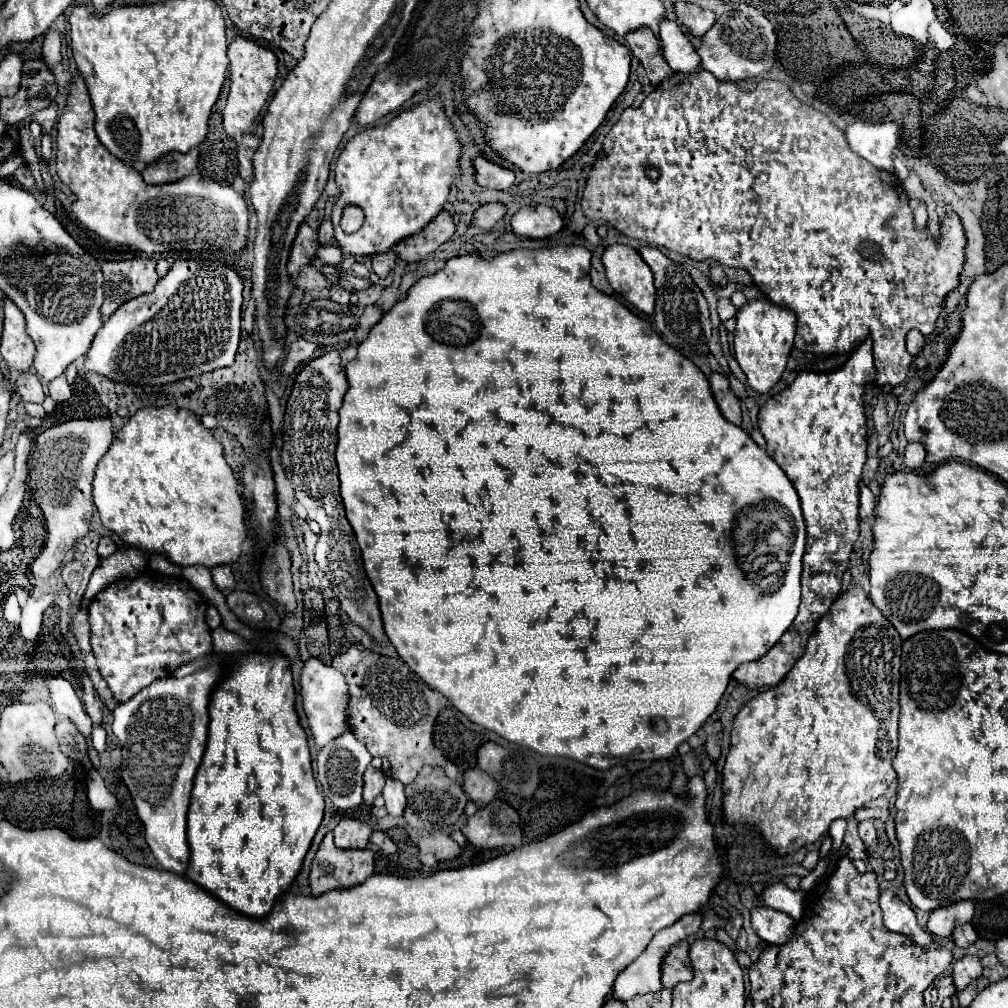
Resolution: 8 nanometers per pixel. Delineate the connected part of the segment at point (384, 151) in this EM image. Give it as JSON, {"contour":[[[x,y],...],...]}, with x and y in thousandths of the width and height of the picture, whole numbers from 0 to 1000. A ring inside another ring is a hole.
{"contour":[[[429,95],[415,105],[397,111],[381,125],[373,125],[353,133],[343,143],[333,161],[333,183],[337,187],[337,194],[329,206],[329,222],[337,246],[351,254],[369,254],[375,250],[385,250],[397,238],[417,230],[438,210],[450,179],[456,177],[456,153],[458,143],[454,141],[454,131],[442,115],[437,95]],[[343,202],[353,202],[363,212],[359,226],[351,232],[343,232],[337,226],[337,214]]]}

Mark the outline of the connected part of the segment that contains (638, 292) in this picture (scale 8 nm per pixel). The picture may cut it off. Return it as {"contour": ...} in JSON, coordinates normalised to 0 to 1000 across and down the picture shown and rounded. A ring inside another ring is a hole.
{"contour":[[[605,242],[605,244],[601,244],[601,248],[597,252],[597,262],[601,264],[601,274],[603,274],[603,280],[609,286],[609,290],[617,292],[633,308],[647,312],[647,308],[649,308],[649,274],[647,274],[647,268],[643,266],[643,262],[637,258],[637,254],[621,242]]]}

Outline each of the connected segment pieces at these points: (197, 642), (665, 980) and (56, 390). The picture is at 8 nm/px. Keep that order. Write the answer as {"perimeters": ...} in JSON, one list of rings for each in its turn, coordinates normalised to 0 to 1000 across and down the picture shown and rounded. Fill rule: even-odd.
{"perimeters":[[[[145,567],[139,569],[137,573],[115,575],[109,581],[105,581],[99,589],[95,589],[87,601],[87,615],[91,621],[89,637],[99,669],[107,677],[111,690],[117,696],[127,696],[133,688],[137,688],[153,675],[167,673],[181,659],[206,651],[210,647],[210,633],[208,633],[208,623],[202,615],[204,603],[206,597],[202,595],[202,591],[194,587],[190,581],[187,581],[183,575],[159,573],[159,569],[155,567]]],[[[677,933],[677,937],[669,937],[661,952],[657,952],[657,978],[669,980],[681,972],[687,972],[687,962],[683,954],[683,933]]],[[[63,373],[54,375],[54,377],[48,381],[48,387],[50,387],[50,395],[52,395],[54,399],[63,399],[63,397],[67,397],[67,395],[71,393],[71,385],[67,383],[67,379],[65,379]]]]}

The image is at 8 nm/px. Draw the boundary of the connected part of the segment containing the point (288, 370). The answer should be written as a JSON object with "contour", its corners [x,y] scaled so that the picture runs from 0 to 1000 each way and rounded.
{"contour":[[[294,337],[292,341],[288,341],[286,349],[284,349],[284,357],[280,361],[280,371],[290,371],[298,361],[306,359],[312,355],[312,349],[315,347],[313,341],[304,339],[304,337]]]}

